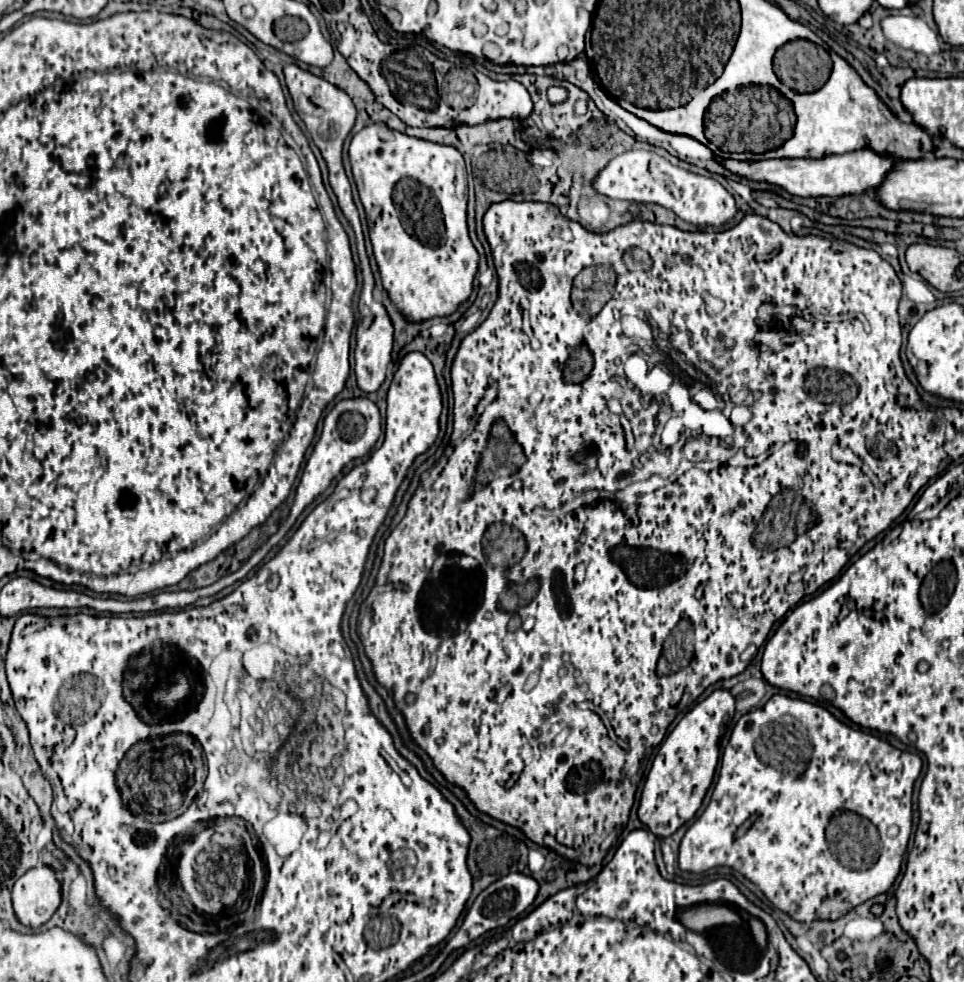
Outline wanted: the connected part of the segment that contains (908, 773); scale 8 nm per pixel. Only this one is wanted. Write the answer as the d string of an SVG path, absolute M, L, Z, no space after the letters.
M774 695L762 709L736 721L712 799L680 843L678 867L702 873L726 865L740 871L796 921L838 919L852 909L848 901L856 907L888 891L896 881L912 829L912 791L920 771L918 755L908 751L902 755L888 741L840 723L820 705Z

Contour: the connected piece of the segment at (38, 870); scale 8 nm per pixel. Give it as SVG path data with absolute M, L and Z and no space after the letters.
M48 865L28 869L12 889L12 903L22 925L44 925L62 903L62 881Z

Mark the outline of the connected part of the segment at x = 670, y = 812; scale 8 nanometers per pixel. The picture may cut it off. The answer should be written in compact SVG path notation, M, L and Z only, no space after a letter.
M716 689L710 697L700 701L688 711L682 721L664 739L652 769L642 787L638 817L660 839L676 833L690 821L702 805L708 787L712 785L714 771L720 757L720 737L726 717L734 715L734 697L726 689Z

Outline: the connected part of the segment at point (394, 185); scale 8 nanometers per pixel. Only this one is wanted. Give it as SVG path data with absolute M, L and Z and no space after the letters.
M366 125L358 131L348 149L354 183L366 211L370 241L380 269L382 285L392 303L410 321L444 317L456 311L472 293L472 281L478 269L478 253L466 227L466 165L462 153L450 145L438 145L420 137L398 133L388 125Z

